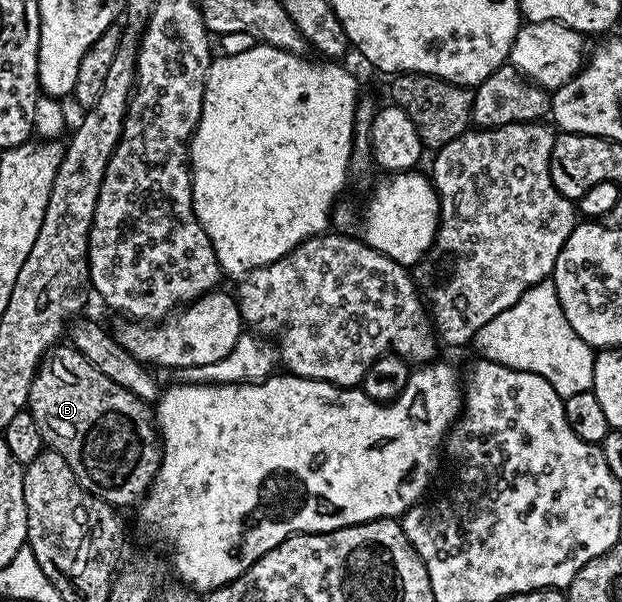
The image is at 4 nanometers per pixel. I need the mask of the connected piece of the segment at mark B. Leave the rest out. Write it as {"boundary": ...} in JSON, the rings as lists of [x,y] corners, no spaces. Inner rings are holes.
{"boundary":[[[59,343],[43,355],[38,373],[32,379],[28,412],[32,419],[36,419],[43,442],[68,459],[68,467],[72,467],[76,479],[92,495],[115,507],[134,507],[150,490],[162,461],[156,417],[151,406],[132,395],[132,391],[120,387],[120,383],[112,383],[108,375],[92,367],[92,363],[88,363],[88,359],[84,359],[84,355],[80,355],[73,345]]]}

